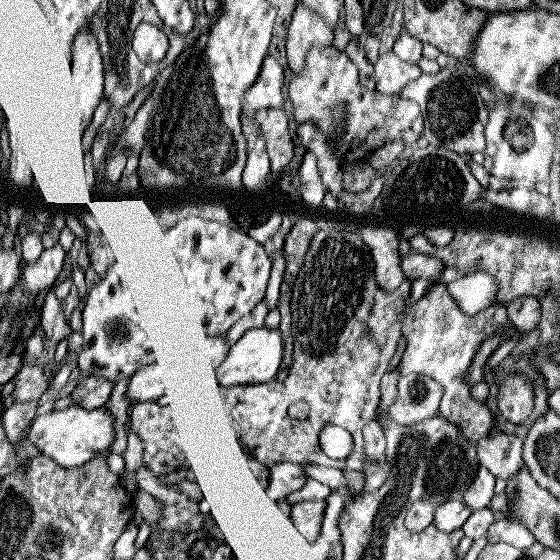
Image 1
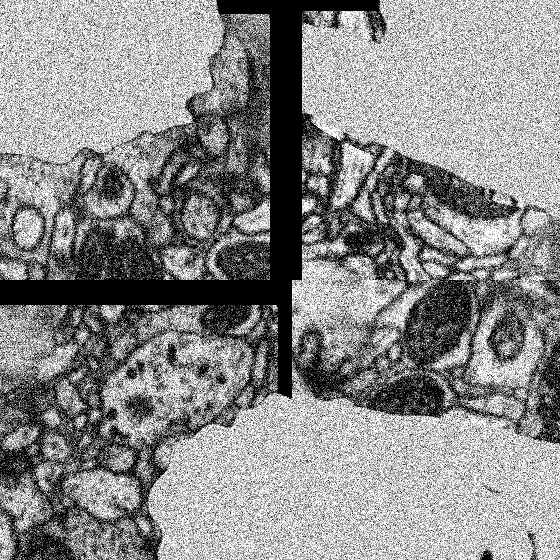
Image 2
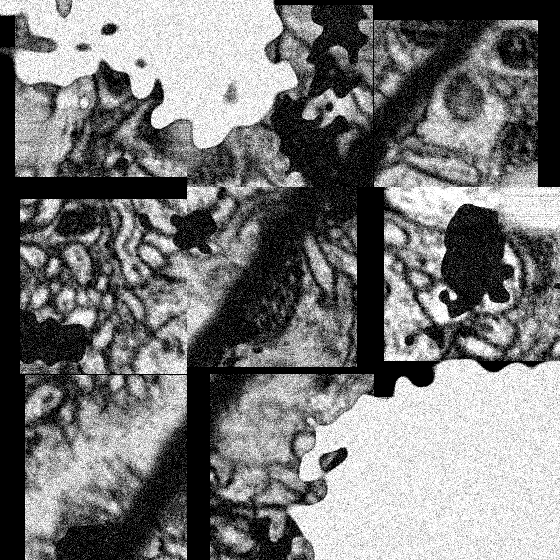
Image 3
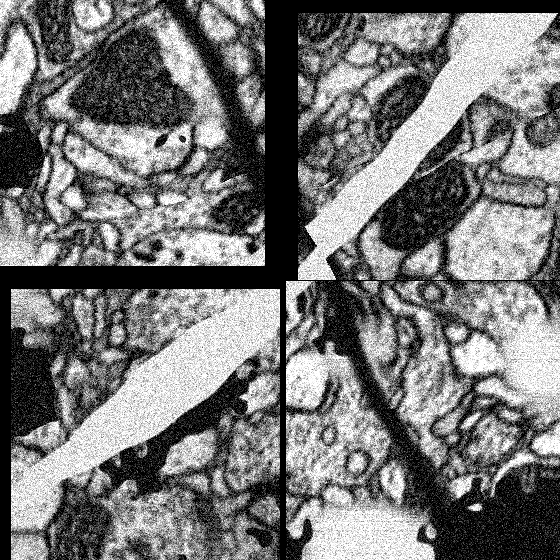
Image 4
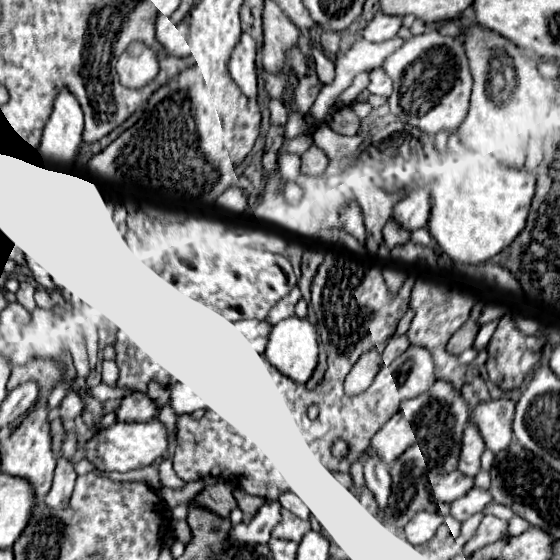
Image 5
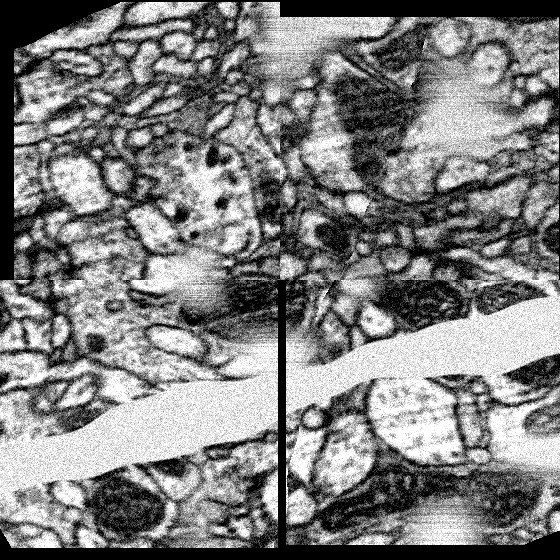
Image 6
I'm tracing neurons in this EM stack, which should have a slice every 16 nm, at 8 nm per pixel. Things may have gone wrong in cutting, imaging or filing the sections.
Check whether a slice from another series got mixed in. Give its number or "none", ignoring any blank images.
none

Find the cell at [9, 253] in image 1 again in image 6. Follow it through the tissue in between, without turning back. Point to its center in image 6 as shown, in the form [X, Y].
[181, 45]

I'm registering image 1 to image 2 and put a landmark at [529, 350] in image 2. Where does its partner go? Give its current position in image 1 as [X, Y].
[542, 143]

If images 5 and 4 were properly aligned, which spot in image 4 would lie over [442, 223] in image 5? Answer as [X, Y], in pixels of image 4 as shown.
[462, 263]

